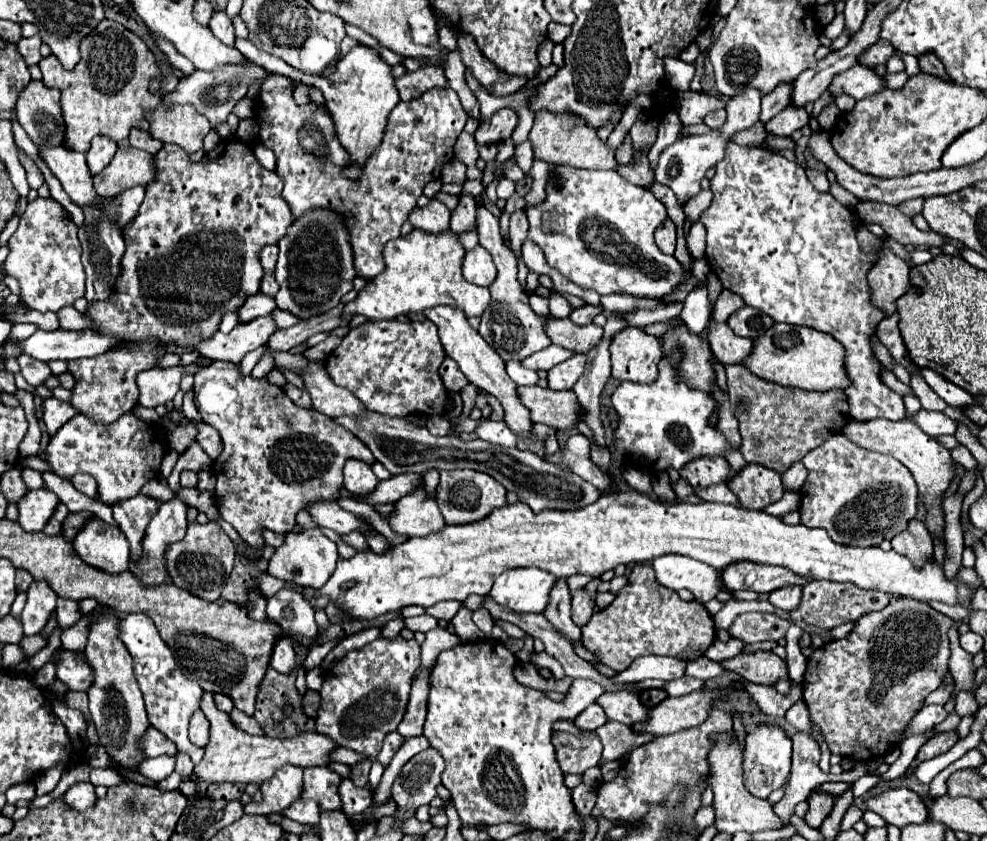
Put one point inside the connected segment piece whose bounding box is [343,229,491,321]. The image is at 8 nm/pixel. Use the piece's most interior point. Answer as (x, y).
(422, 270)

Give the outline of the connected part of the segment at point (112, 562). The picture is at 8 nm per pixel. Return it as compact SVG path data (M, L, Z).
M89 517L79 529L73 541L75 553L89 565L107 571L123 573L127 571L129 545L121 529L105 523L99 517Z

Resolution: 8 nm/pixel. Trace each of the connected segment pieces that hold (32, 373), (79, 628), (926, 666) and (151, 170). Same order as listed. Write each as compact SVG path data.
M19 355L17 361L19 361L19 367L21 367L21 373L23 373L25 381L29 385L33 385L33 387L41 385L51 375L51 369L47 367L47 363L37 361L37 359L29 357L29 355Z
M83 615L81 621L77 621L73 627L65 629L61 635L61 647L65 649L75 649L75 651L83 651L87 645L87 633L89 633L89 623L91 617Z
M899 597L891 599L881 611L867 613L855 621L847 637L829 641L809 655L803 677L803 701L809 707L811 723L821 731L831 753L853 757L855 761L875 761L875 757L887 755L895 745L895 733L907 727L913 715L923 707L923 699L941 685L947 673L951 655L947 631L951 625L953 619L935 611L931 605Z
M121 147L113 161L93 177L93 187L101 197L117 197L135 185L149 185L155 173L155 155L135 147Z

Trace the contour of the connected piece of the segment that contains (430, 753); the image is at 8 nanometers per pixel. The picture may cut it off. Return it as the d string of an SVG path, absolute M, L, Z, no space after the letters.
M433 747L411 757L401 775L393 783L393 799L397 803L397 819L413 817L419 805L427 805L435 795L435 787L441 783L441 773L445 769L443 757Z

